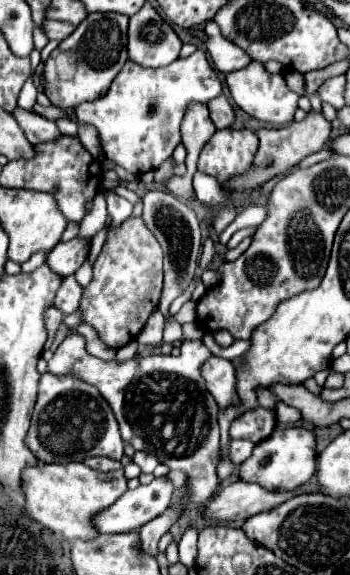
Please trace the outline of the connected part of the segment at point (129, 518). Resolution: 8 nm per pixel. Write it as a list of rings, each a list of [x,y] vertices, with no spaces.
[[[154,478],[148,486],[128,490],[110,508],[96,514],[96,528],[100,534],[136,532],[136,528],[164,514],[170,498],[172,484],[166,478]]]

